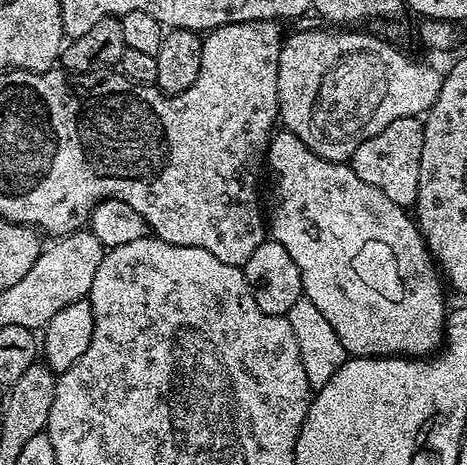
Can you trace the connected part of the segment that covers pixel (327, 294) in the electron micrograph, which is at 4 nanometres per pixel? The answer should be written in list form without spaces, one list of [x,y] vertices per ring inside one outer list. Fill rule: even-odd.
[[[284,129],[278,130],[269,141],[267,167],[268,170],[271,169],[277,174],[277,208],[273,211],[273,223],[271,219],[271,237],[279,245],[283,245],[283,249],[287,249],[287,253],[291,253],[291,261],[295,261],[295,265],[299,265],[304,298],[309,299],[311,305],[315,305],[315,309],[319,309],[319,313],[323,313],[323,317],[327,317],[331,329],[335,329],[335,337],[339,337],[339,341],[343,341],[346,356],[371,359],[374,357],[428,357],[434,354],[442,346],[445,338],[446,288],[443,286],[439,268],[433,256],[430,255],[429,249],[425,245],[425,239],[416,222],[411,218],[410,212],[404,207],[395,205],[395,201],[391,201],[386,195],[379,193],[379,189],[367,185],[367,181],[359,181],[359,177],[353,172],[352,166],[348,162],[332,163],[330,159],[319,157],[314,151],[307,149],[307,145],[303,145],[303,141],[299,141],[299,137],[295,137],[295,133]]]

